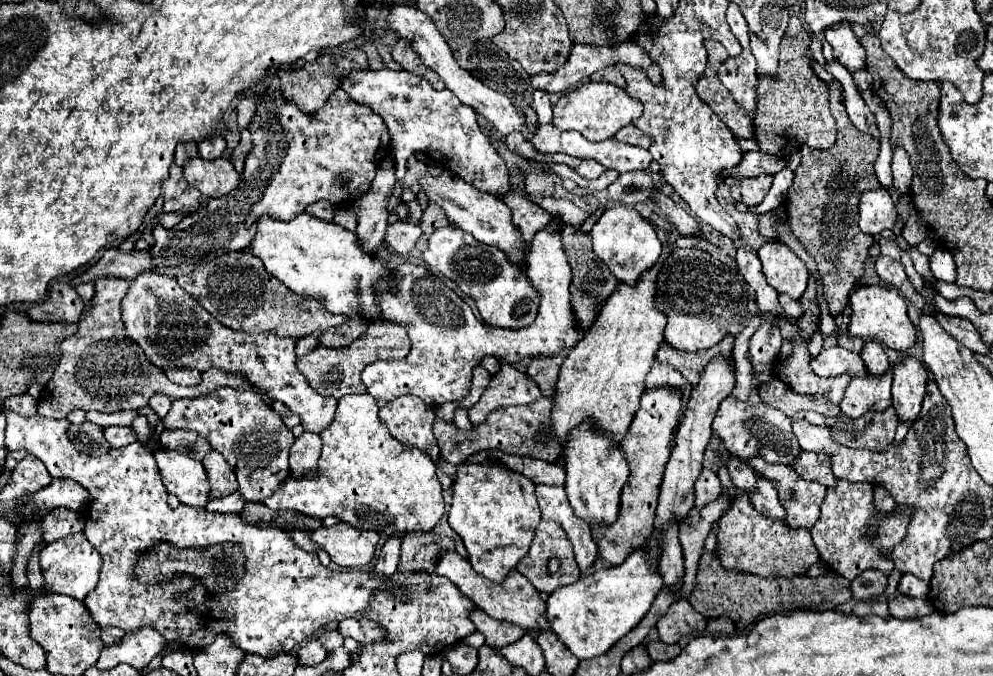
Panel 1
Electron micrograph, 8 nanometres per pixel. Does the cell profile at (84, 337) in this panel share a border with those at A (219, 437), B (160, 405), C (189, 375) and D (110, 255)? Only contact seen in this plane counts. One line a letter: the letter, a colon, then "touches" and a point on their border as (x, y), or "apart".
A: touches (227, 387)
B: touches (162, 394)
C: touches (179, 384)
D: touches (114, 276)

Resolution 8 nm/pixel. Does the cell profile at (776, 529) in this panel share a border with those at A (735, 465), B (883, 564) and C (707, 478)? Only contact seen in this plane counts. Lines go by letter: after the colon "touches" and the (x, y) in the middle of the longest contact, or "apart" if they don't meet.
A: touches (732, 481)
B: touches (814, 544)
C: touches (720, 482)

